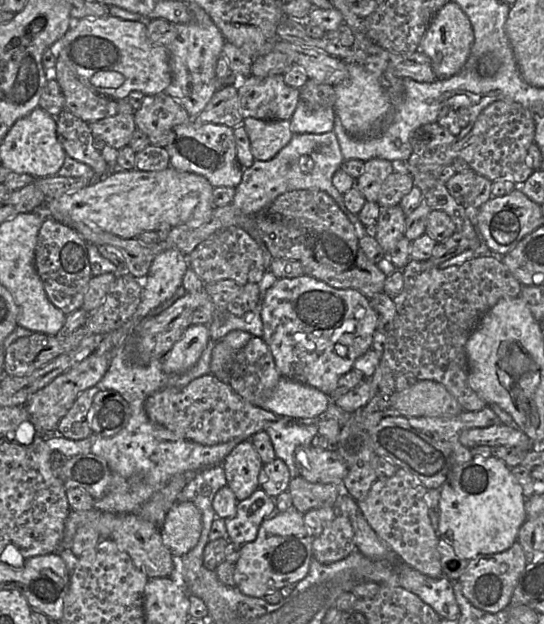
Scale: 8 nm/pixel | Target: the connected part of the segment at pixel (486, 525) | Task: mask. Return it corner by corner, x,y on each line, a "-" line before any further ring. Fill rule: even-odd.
494,455
473,456
471,460
451,469
439,490
438,533
450,541
459,557
469,561
479,554
500,553
509,549
518,540
519,529
527,519
526,498
521,485
503,460

